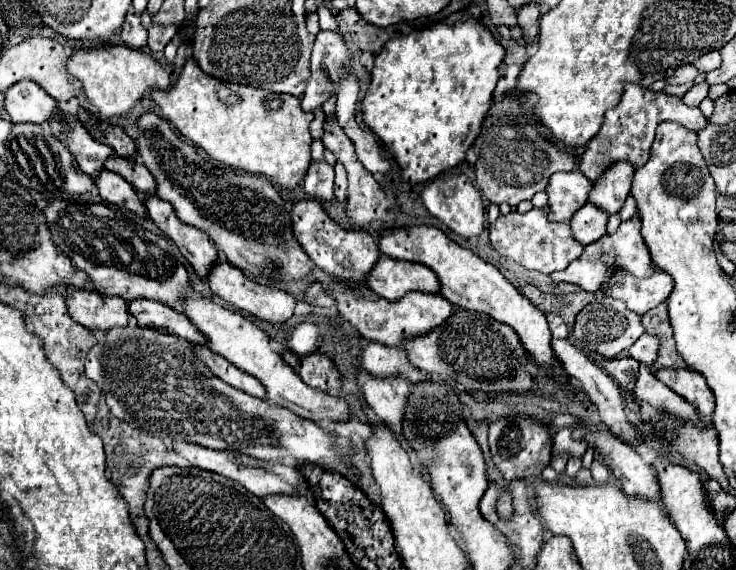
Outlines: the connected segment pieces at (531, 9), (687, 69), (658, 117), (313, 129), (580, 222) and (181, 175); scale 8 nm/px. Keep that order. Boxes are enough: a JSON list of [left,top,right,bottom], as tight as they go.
[[518,4,540,44],[668,64,698,84],[578,84,706,182],[309,108,325,139],[570,202,608,246],[136,112,312,300]]

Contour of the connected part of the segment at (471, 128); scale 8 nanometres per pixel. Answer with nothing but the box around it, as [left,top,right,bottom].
[362,12,504,184]

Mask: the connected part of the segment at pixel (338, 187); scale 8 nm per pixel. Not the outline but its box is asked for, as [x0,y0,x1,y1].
[334,162,348,202]

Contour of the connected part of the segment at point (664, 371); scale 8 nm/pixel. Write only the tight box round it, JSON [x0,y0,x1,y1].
[652,368,714,418]

